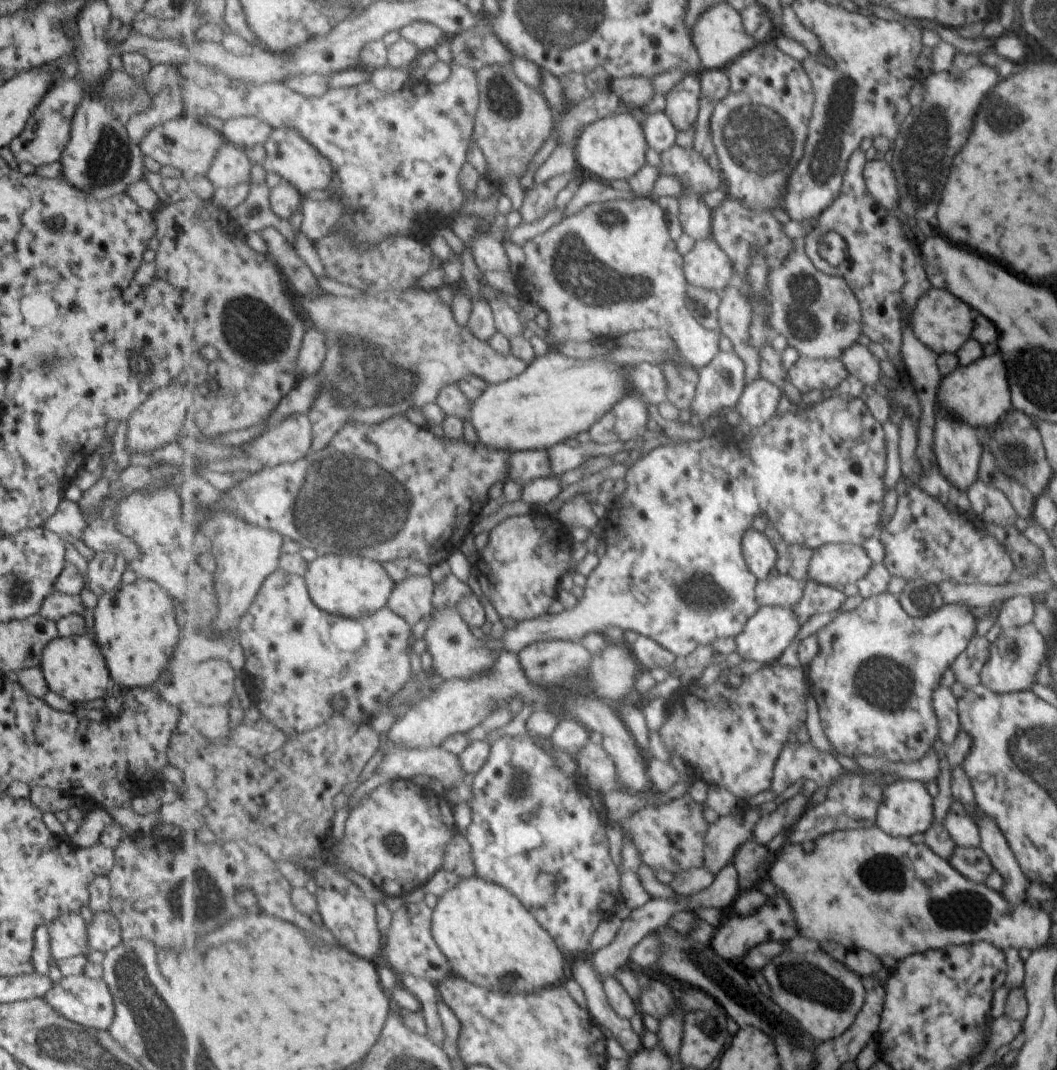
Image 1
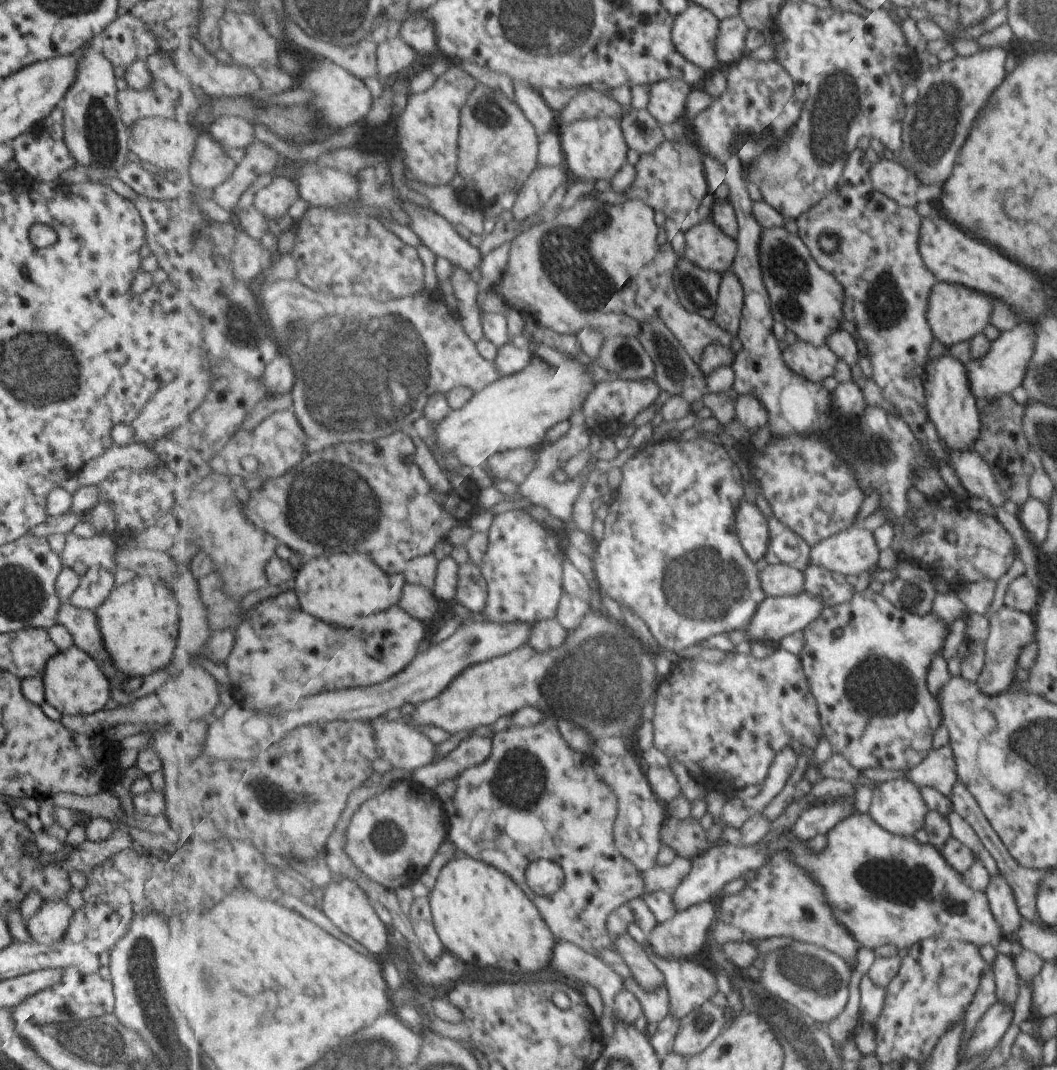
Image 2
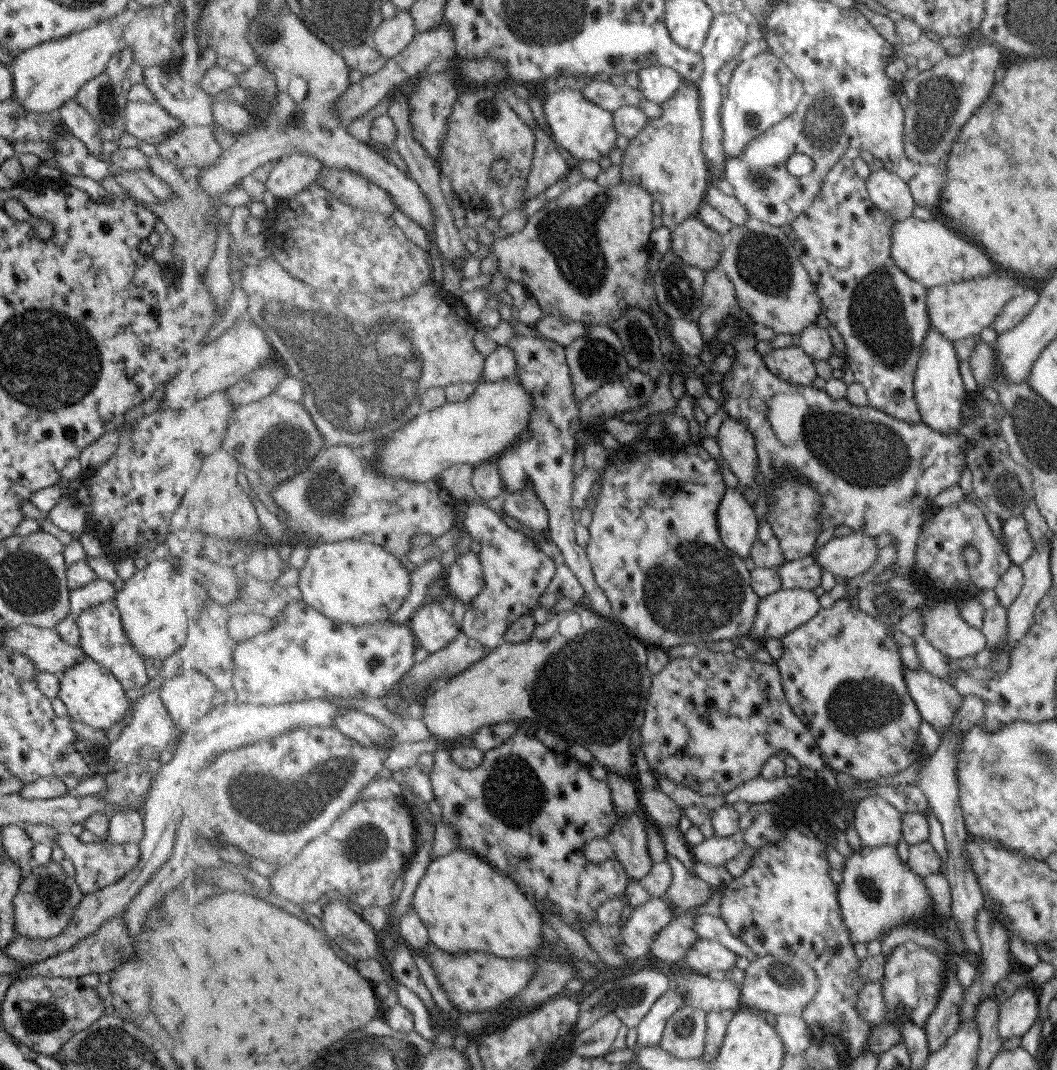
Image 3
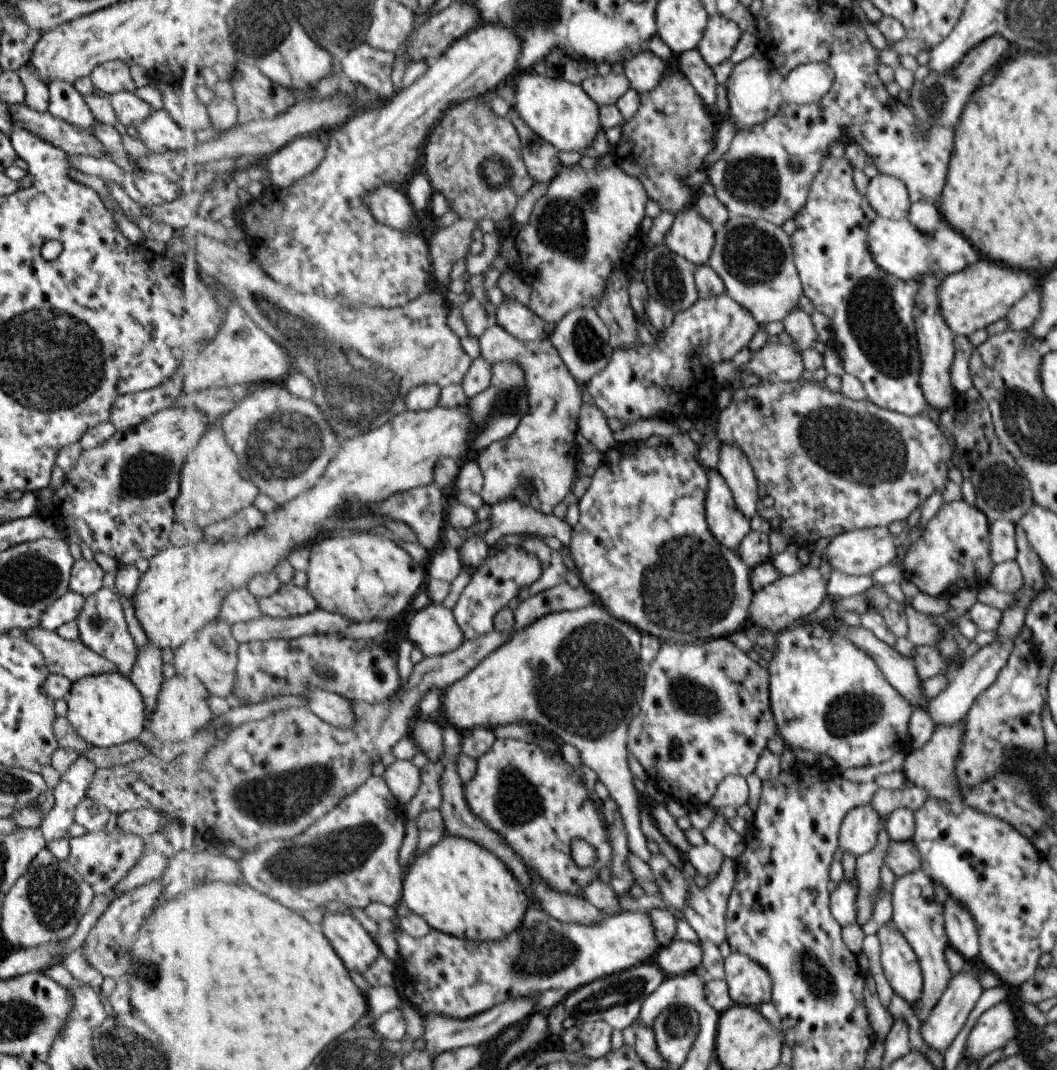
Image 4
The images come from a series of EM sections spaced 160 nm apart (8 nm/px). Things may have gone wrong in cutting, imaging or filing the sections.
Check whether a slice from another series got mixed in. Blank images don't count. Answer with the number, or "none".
none

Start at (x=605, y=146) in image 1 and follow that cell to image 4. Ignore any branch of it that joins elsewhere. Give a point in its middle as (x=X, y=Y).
(x=560, y=111)

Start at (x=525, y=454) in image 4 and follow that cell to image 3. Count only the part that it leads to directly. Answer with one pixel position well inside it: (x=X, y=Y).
(x=546, y=462)

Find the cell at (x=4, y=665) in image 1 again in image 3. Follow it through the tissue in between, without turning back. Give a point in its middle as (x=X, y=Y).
(x=43, y=647)

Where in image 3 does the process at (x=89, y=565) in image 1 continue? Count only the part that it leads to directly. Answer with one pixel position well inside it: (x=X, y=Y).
(x=100, y=591)

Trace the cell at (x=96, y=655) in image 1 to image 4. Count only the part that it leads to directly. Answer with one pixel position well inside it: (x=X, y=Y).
(x=106, y=710)

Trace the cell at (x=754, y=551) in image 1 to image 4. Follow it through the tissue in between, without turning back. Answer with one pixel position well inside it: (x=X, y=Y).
(x=726, y=522)

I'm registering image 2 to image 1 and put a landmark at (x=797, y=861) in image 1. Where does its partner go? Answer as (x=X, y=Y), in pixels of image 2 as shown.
(x=803, y=854)

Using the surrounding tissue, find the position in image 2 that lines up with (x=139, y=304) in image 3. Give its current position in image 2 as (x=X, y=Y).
(x=133, y=311)

